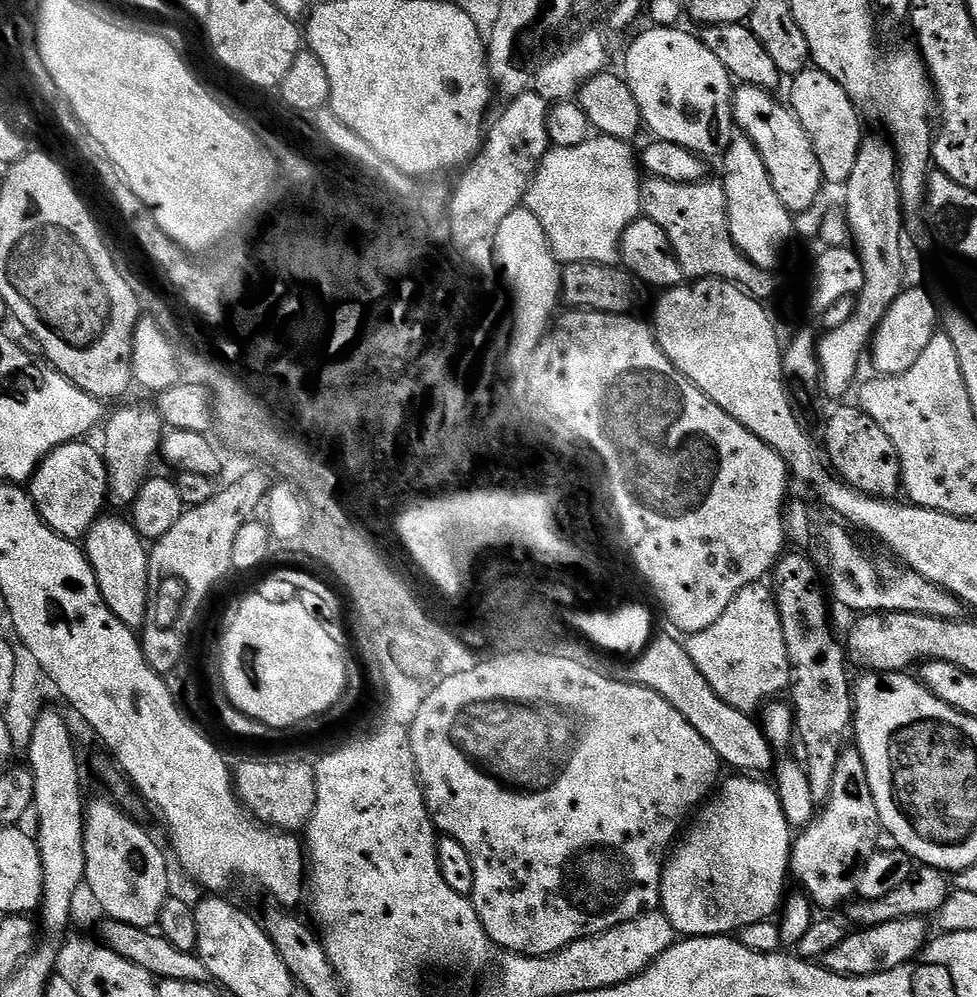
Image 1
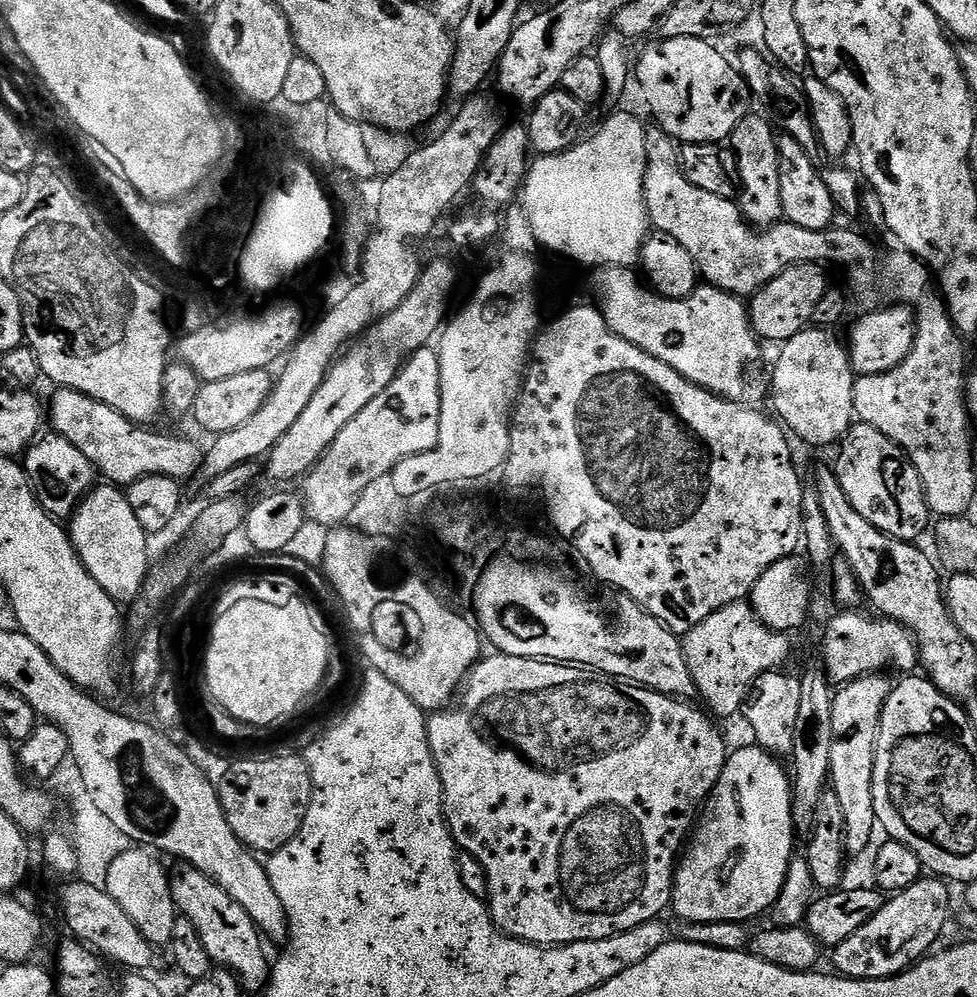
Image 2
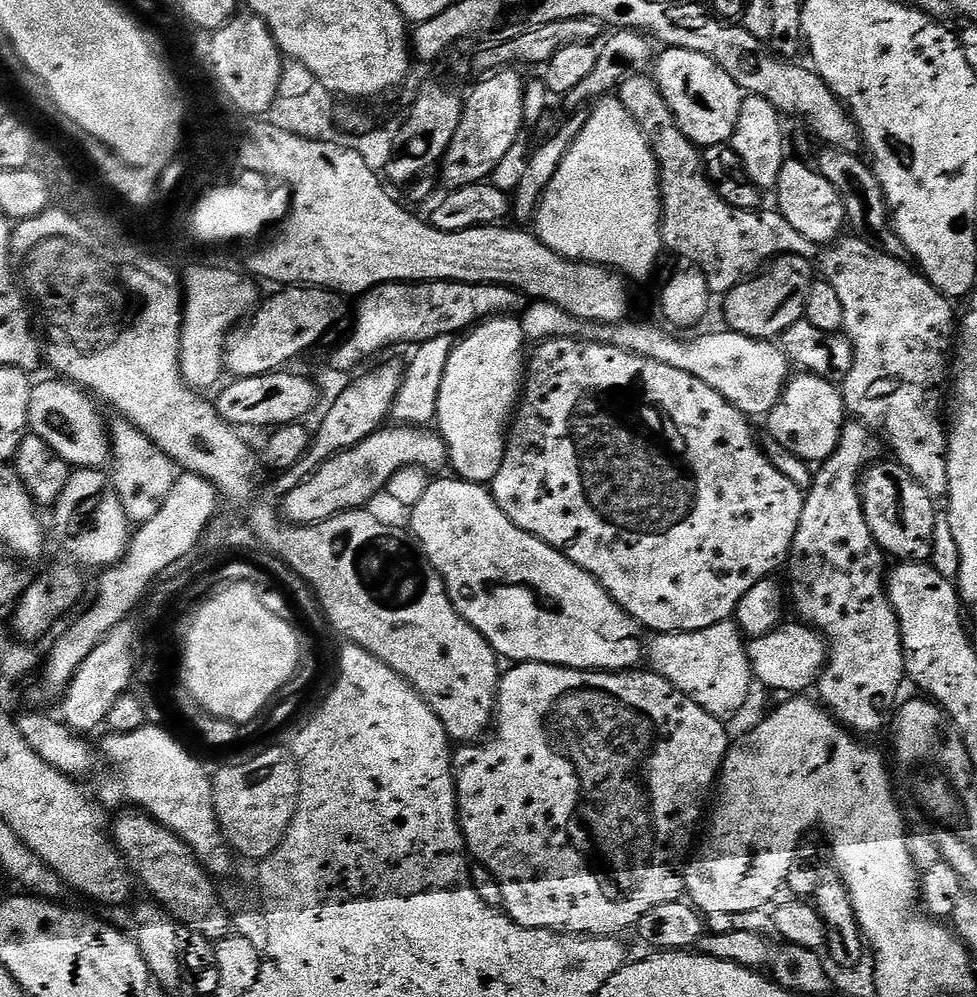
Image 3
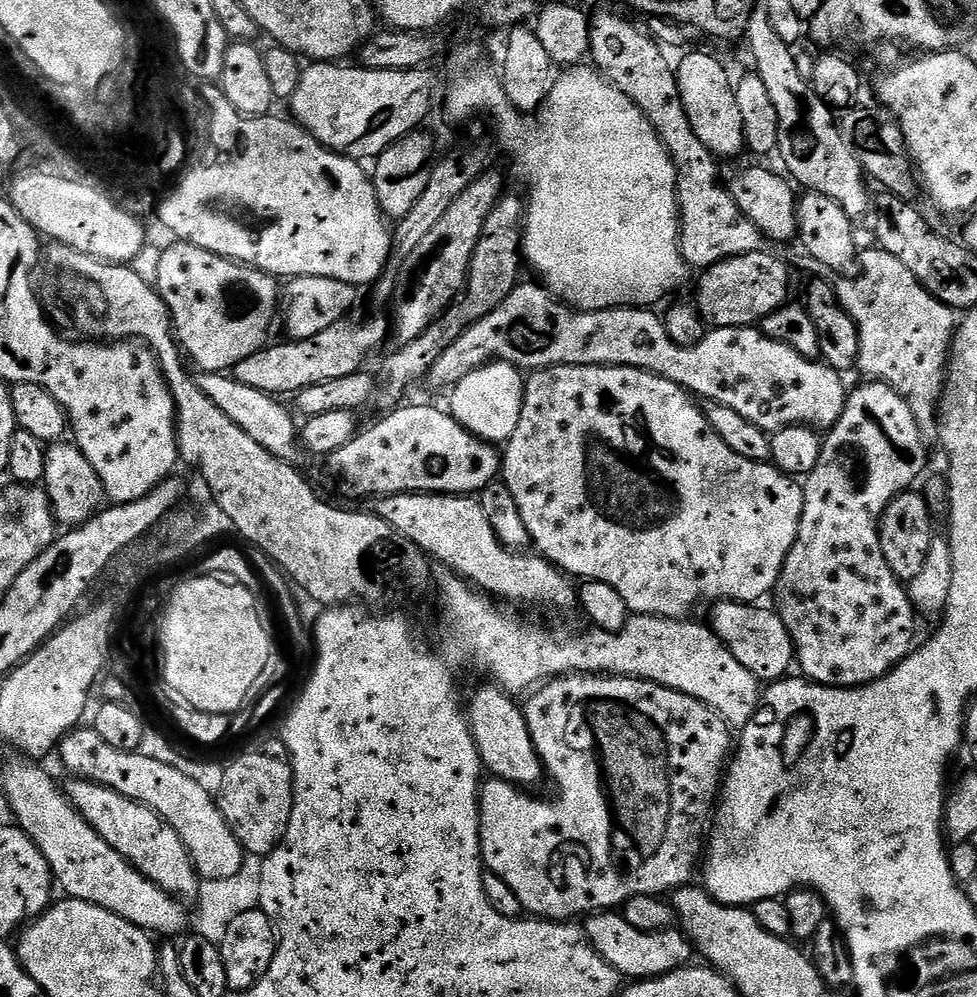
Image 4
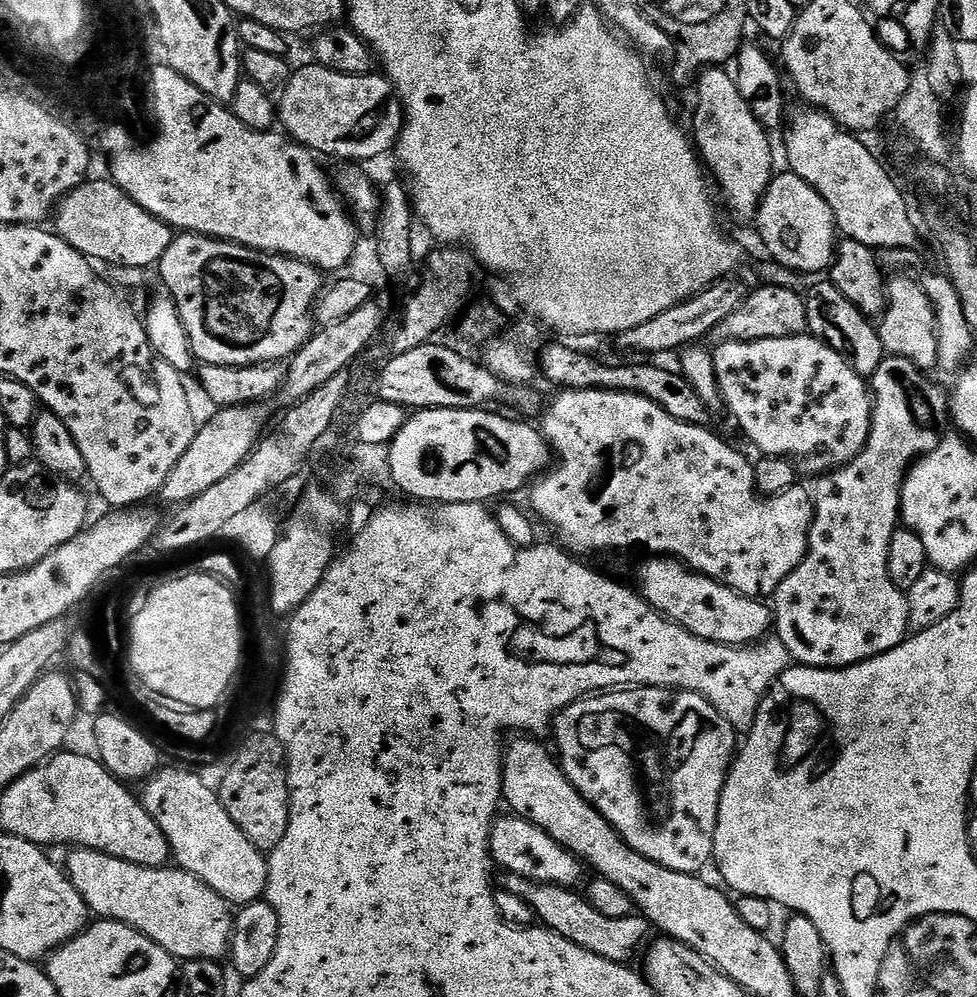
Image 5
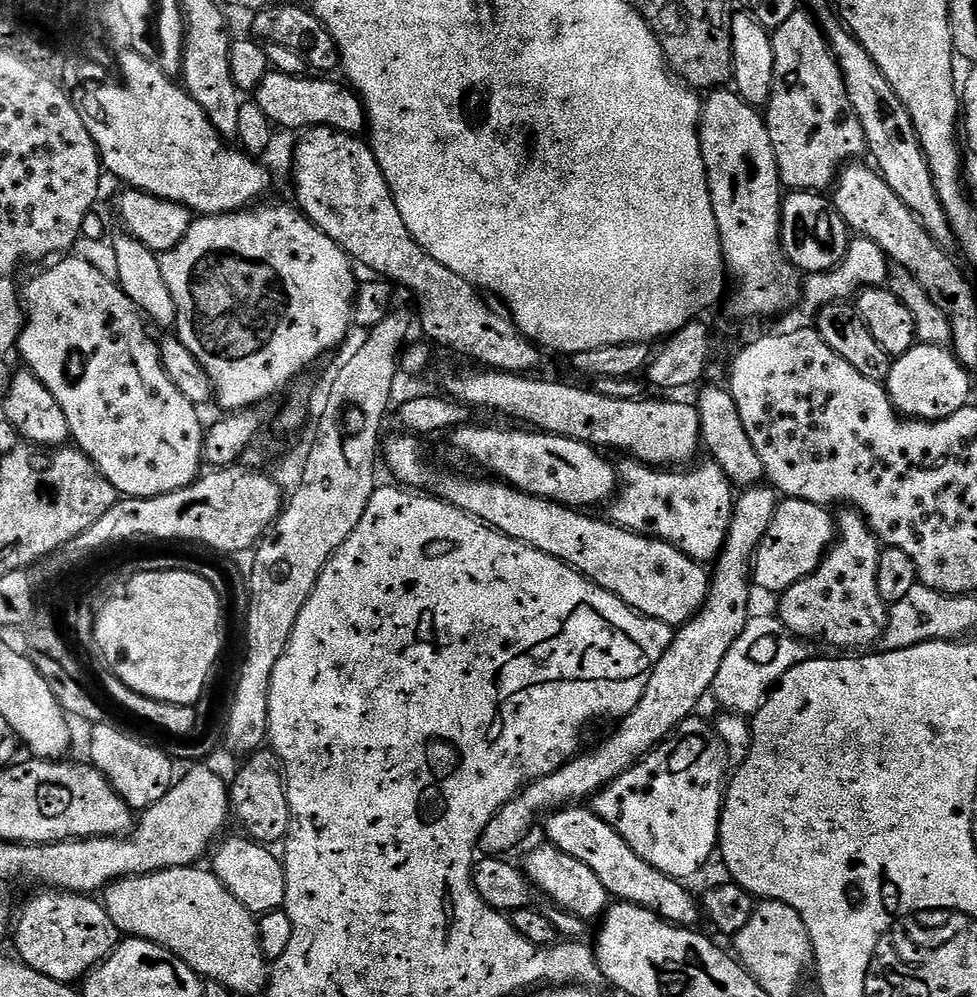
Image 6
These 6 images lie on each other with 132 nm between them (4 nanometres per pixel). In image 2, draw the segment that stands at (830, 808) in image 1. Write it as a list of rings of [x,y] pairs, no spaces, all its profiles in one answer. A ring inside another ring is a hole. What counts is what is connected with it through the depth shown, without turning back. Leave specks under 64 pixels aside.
[[[884,674],[859,676],[858,679],[843,685],[832,697],[833,745],[830,749],[830,788],[838,794],[838,802],[842,805],[842,811],[846,813],[844,847],[849,853],[866,851],[872,835],[878,832],[872,783],[880,719],[890,691],[890,683],[888,684],[886,677]]]

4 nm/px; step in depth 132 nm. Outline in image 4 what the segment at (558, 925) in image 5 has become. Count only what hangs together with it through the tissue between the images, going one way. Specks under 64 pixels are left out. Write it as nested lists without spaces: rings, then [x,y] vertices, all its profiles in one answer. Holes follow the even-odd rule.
[[[608,911],[612,912],[600,912],[592,917],[589,915],[583,921],[585,924],[582,924],[582,931],[599,956],[607,964],[614,966],[621,977],[631,978],[633,981],[653,980],[656,976],[665,976],[675,968],[687,968],[693,963],[694,945],[679,927],[666,928],[663,932],[643,932],[630,926],[630,922],[626,922],[619,911]]]

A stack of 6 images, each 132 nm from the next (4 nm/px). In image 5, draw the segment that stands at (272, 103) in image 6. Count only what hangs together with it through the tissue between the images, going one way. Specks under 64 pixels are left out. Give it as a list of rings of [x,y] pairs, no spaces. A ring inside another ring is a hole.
[[[308,62],[305,68],[300,68],[297,72],[295,69],[289,75],[288,84],[279,93],[278,124],[297,144],[304,145],[321,157],[333,156],[336,160],[344,160],[340,162],[364,162],[360,160],[376,160],[395,149],[400,132],[404,129],[404,110],[392,87],[392,81],[387,76],[351,76]]]

